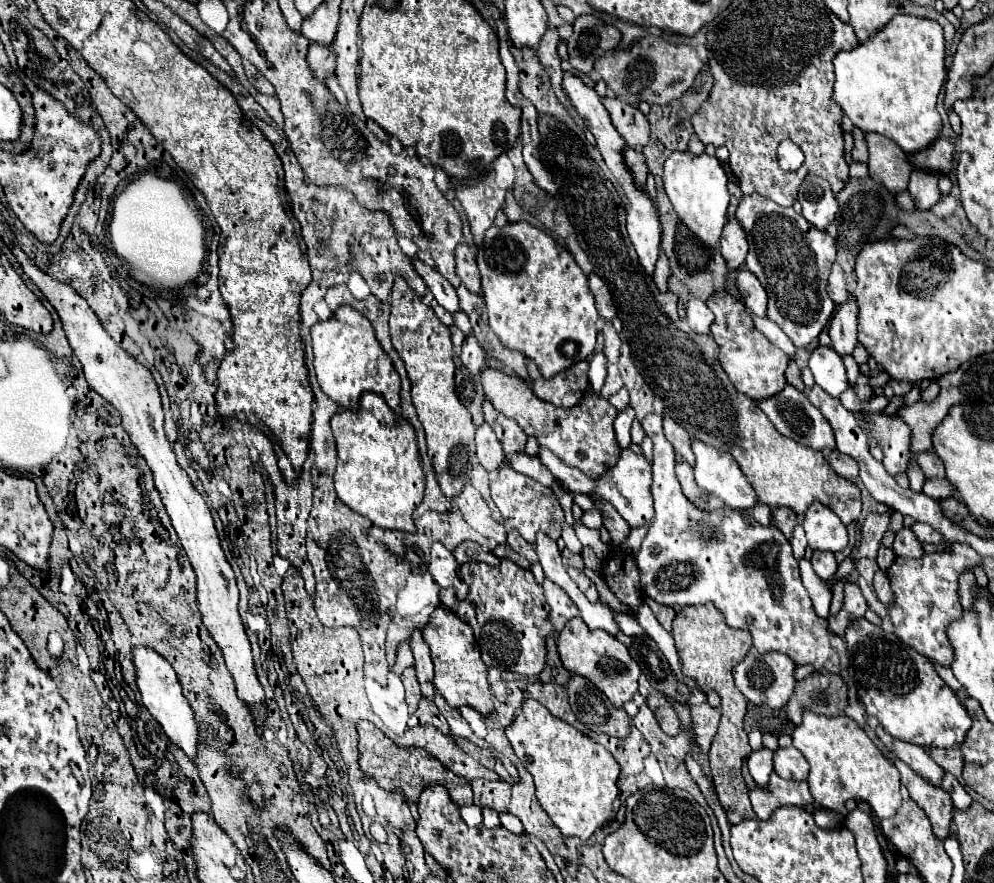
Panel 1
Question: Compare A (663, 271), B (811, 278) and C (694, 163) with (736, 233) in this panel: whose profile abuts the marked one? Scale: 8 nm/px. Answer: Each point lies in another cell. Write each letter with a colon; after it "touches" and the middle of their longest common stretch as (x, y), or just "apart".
A: apart
B: touches (746, 238)
C: touches (722, 229)

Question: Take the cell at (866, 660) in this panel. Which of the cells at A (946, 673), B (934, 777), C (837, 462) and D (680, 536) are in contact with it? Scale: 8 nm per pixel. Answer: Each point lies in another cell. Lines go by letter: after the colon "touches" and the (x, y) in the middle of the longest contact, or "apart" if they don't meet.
A: touches (942, 678)
B: touches (899, 738)
C: apart
D: touches (846, 644)

